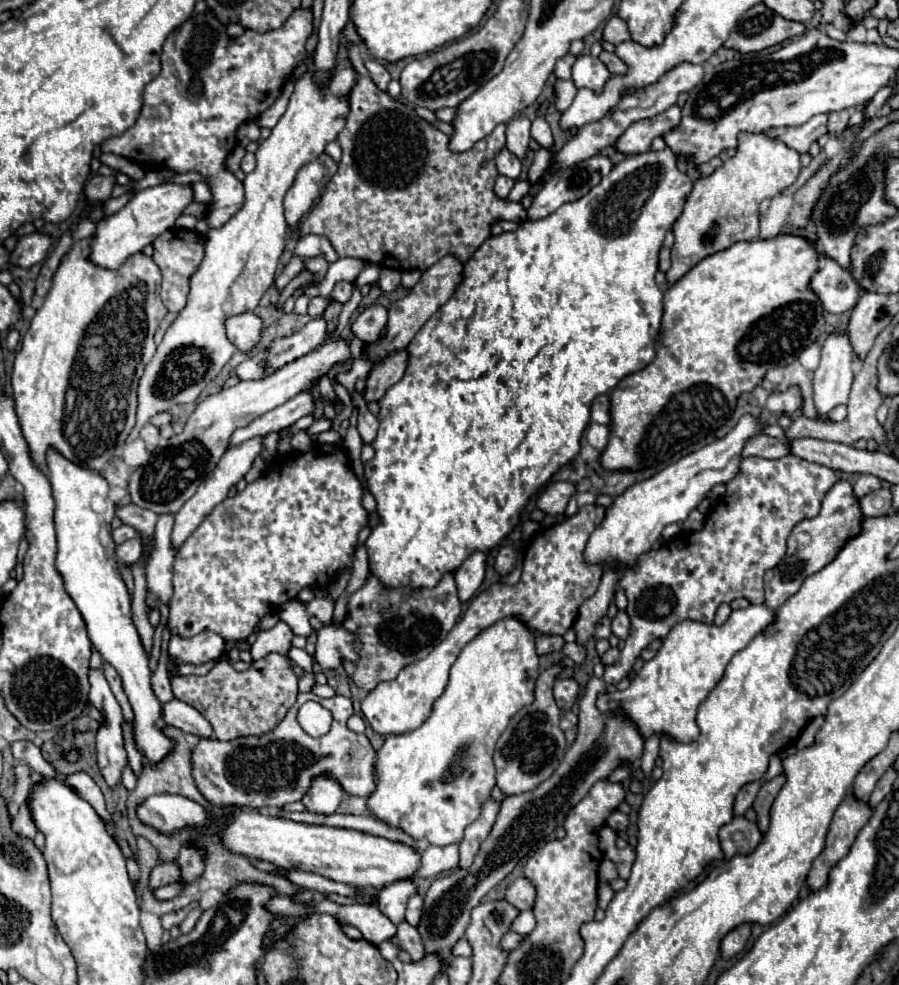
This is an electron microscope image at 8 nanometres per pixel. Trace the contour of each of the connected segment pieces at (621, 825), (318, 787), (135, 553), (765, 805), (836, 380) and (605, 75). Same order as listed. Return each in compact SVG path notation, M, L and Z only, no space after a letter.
M612 812L612 814L608 816L608 820L606 820L606 826L614 828L614 830L624 830L624 828L628 826L628 816L624 816L624 814L620 814L620 812Z
M316 776L310 790L304 794L302 804L306 806L308 812L316 812L316 814L334 814L336 808L342 802L342 786L338 784L338 780L334 778L324 778L324 776Z
M132 538L124 544L118 544L116 546L116 560L122 562L122 564L134 564L140 556L142 556L142 540L140 538Z
M780 774L780 776L776 776L774 780L770 780L770 782L766 782L762 788L760 788L760 792L758 792L758 796L756 796L756 800L754 800L754 810L756 810L756 824L758 824L758 828L762 830L762 832L766 832L768 830L768 818L770 818L770 806L772 806L772 802L774 802L774 798L776 798L776 794L780 792L780 788L782 788L782 784L786 782L786 776L784 774Z
M834 330L826 336L820 364L814 372L814 404L820 414L828 414L834 406L846 404L850 386L854 380L852 372L854 350L844 330Z
M580 54L572 66L572 82L578 88L590 88L598 92L602 90L608 78L610 78L610 72L606 70L606 66L590 54Z

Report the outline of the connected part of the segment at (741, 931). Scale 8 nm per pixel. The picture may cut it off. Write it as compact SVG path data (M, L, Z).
M742 924L742 926L736 926L734 930L730 930L722 938L722 956L732 958L734 954L738 954L744 948L748 938L750 938L750 924Z

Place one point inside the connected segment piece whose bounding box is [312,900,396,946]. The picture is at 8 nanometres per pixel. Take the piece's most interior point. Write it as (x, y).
(376, 928)

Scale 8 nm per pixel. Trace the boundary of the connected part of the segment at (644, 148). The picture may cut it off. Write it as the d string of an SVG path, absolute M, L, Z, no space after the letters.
M672 106L666 112L654 116L654 118L644 118L634 122L620 138L618 138L618 150L626 154L638 154L638 152L648 152L650 142L656 136L664 136L666 132L674 130L680 122L680 108Z

